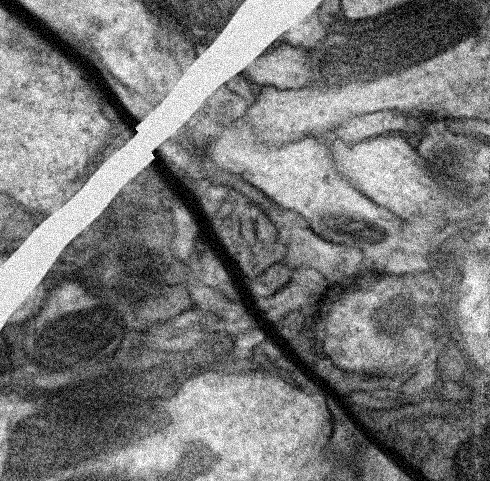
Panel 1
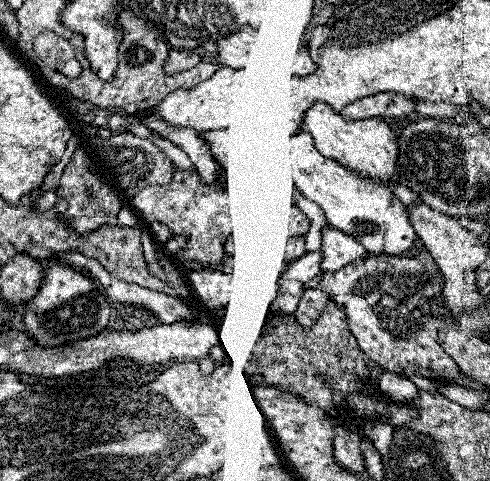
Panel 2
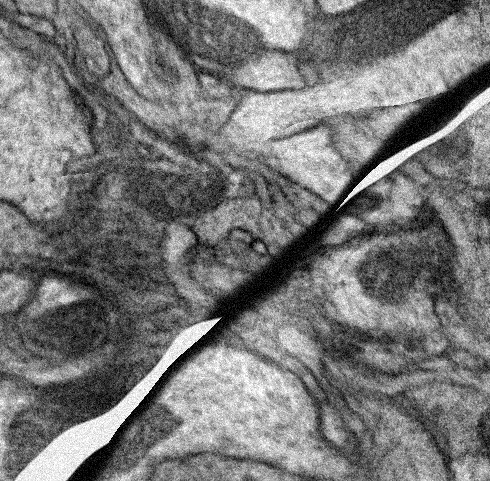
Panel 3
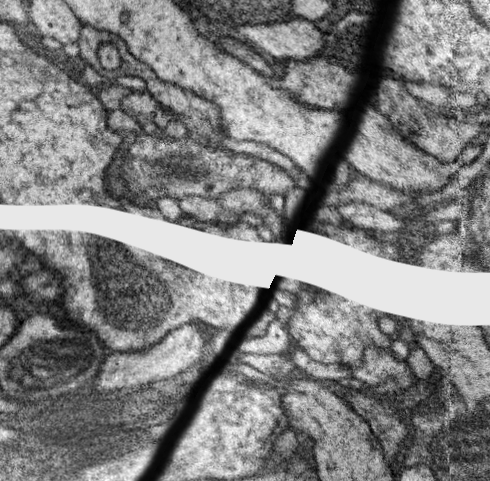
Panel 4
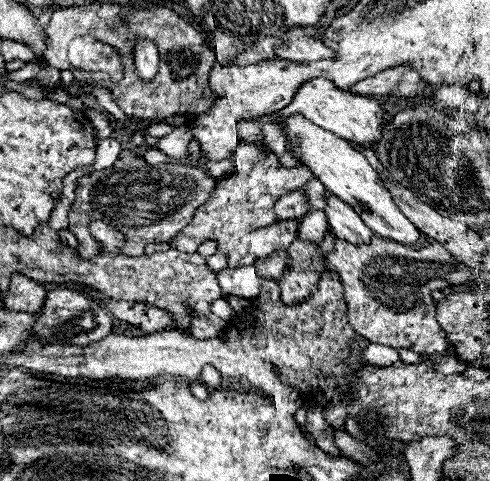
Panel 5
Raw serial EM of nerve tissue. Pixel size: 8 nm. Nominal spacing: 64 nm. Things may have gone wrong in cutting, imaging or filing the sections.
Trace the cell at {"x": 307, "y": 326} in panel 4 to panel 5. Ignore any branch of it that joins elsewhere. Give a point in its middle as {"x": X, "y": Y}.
{"x": 389, "y": 296}

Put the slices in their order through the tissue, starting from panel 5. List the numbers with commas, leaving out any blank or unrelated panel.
5, 2, 3, 1, 4

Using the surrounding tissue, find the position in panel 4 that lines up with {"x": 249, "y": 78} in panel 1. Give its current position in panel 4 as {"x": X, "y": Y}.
{"x": 261, "y": 49}

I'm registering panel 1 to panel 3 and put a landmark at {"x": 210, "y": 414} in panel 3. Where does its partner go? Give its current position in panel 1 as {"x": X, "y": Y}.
{"x": 246, "y": 450}

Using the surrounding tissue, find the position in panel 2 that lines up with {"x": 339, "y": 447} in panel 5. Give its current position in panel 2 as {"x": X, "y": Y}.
{"x": 379, "y": 480}

